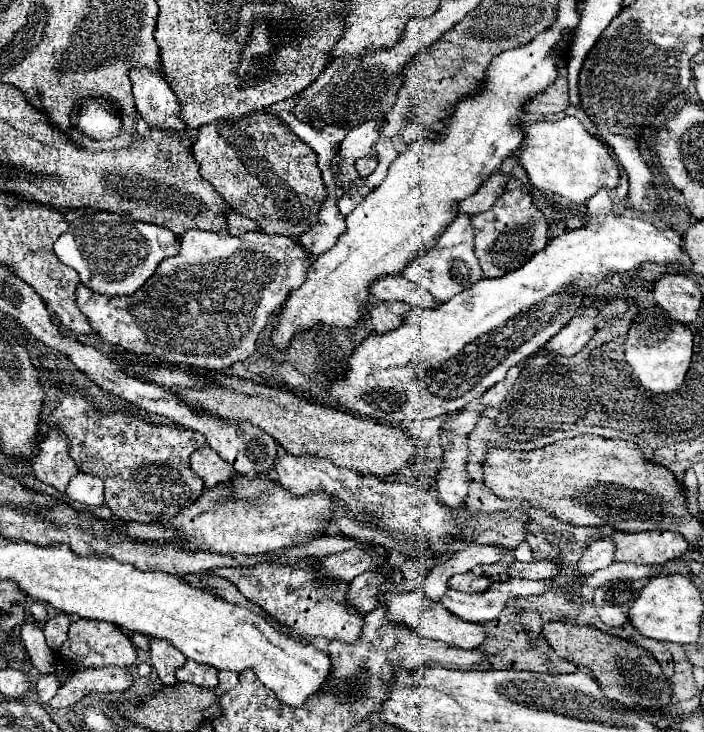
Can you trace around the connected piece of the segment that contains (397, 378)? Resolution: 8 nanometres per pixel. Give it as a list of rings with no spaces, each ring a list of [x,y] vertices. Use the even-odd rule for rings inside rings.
[[[601,188],[597,193],[588,200],[588,214],[590,214],[590,220],[586,226],[578,228],[578,230],[572,230],[570,234],[562,234],[554,240],[550,240],[550,244],[532,256],[532,260],[528,260],[522,268],[518,268],[516,272],[508,272],[500,278],[484,278],[480,280],[478,284],[474,284],[472,288],[456,294],[452,300],[440,304],[436,310],[410,310],[406,314],[406,320],[400,328],[388,332],[388,334],[374,334],[374,336],[368,336],[364,342],[360,342],[354,350],[354,354],[350,356],[348,360],[348,378],[346,380],[352,380],[356,382],[356,386],[362,386],[364,390],[370,388],[370,392],[378,392],[378,394],[384,394],[384,422],[402,422],[402,420],[426,420],[426,418],[436,418],[436,416],[444,416],[444,414],[452,414],[456,410],[462,410],[466,404],[470,404],[472,400],[480,398],[492,384],[498,384],[500,380],[504,380],[506,372],[510,366],[516,366],[518,362],[522,362],[524,358],[528,358],[530,354],[536,354],[556,332],[560,332],[560,328],[564,328],[572,316],[576,314],[576,310],[580,308],[580,302],[582,302],[582,296],[598,286],[606,276],[608,272],[626,272],[626,270],[632,270],[644,262],[656,262],[660,266],[666,266],[670,272],[684,272],[688,274],[688,254],[682,252],[682,236],[674,230],[658,230],[656,226],[644,222],[644,220],[636,220],[636,218],[618,218],[614,216],[612,211],[612,200],[609,196],[607,189]]]

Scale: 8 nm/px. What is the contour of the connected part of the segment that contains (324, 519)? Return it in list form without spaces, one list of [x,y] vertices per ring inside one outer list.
[[[236,474],[228,484],[204,490],[192,506],[184,508],[184,512],[172,520],[164,516],[160,524],[176,524],[180,532],[188,532],[188,536],[192,536],[192,540],[184,540],[182,548],[218,554],[266,554],[316,538],[328,528],[330,516],[332,500],[326,494],[294,498],[272,480],[246,480]]]

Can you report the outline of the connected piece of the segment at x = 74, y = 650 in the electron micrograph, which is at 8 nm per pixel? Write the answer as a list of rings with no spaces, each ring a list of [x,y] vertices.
[[[74,620],[70,624],[68,640],[60,648],[58,656],[74,668],[98,668],[98,666],[130,666],[136,662],[138,652],[132,640],[114,624],[94,620]]]

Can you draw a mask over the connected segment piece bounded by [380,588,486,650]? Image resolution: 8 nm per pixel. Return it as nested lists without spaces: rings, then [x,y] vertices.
[[[410,590],[410,592],[386,592],[380,602],[386,604],[386,618],[392,624],[400,624],[404,628],[414,630],[418,636],[422,638],[430,638],[430,640],[440,640],[446,642],[450,646],[458,646],[464,650],[472,650],[484,644],[486,634],[484,634],[484,626],[482,624],[468,624],[466,620],[460,620],[458,616],[452,616],[440,602],[432,602],[430,598],[424,596],[424,590]]]

